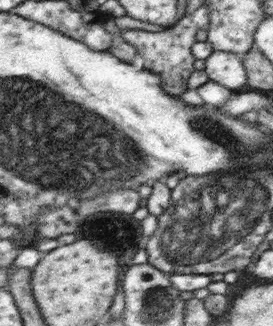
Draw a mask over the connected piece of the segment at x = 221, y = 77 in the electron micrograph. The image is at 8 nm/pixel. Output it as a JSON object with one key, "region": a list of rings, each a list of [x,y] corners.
{"region":[[[212,51],[204,59],[203,71],[209,80],[234,93],[245,89],[246,70],[242,63],[242,55]]]}

